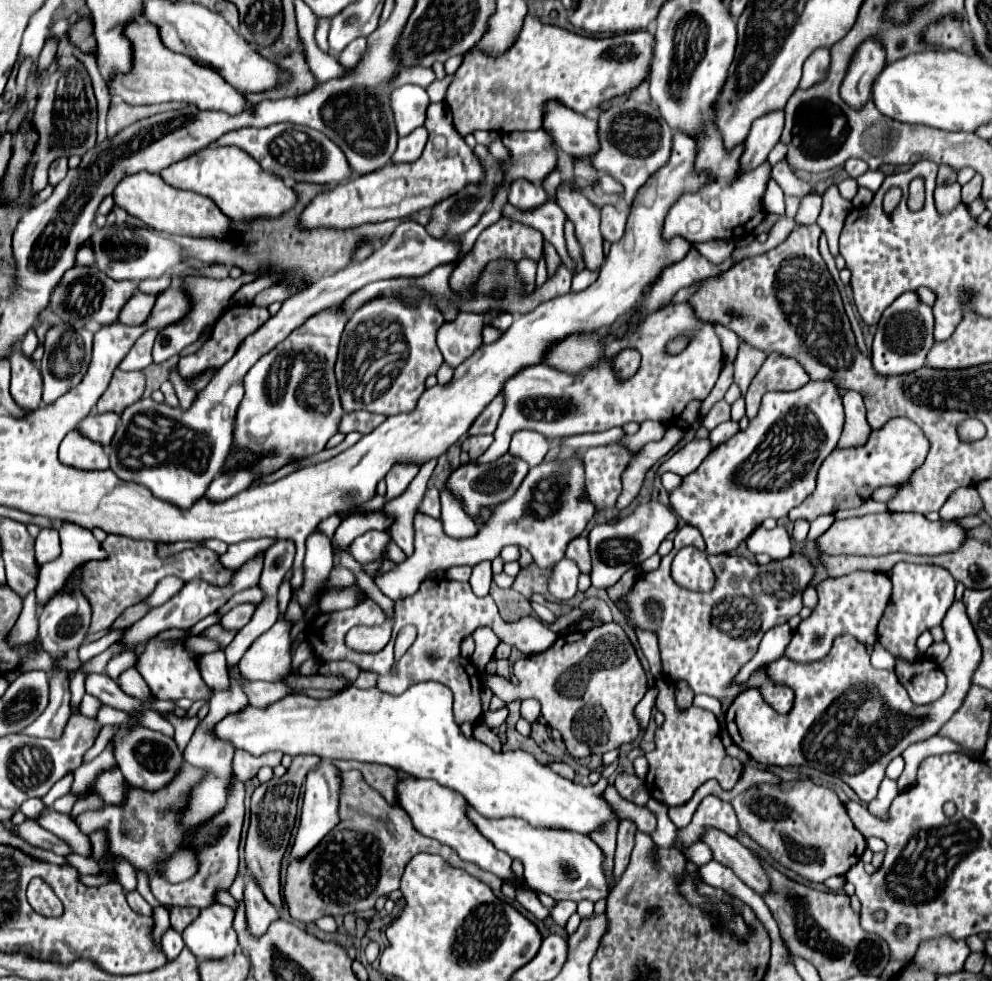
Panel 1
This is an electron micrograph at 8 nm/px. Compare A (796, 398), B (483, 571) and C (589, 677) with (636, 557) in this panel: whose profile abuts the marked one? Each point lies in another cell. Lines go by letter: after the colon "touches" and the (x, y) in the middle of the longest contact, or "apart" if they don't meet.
A: touches (672, 510)
B: apart
C: apart

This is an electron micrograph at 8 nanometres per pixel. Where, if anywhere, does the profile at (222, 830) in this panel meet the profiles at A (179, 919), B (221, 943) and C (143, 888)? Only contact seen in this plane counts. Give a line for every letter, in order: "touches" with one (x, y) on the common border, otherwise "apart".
A: touches (187, 905)
B: touches (208, 906)
C: touches (152, 892)

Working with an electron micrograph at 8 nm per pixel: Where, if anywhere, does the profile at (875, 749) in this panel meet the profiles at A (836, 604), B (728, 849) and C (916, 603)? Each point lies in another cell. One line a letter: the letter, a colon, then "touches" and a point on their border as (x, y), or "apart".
A: touches (829, 651)
B: apart
C: touches (946, 612)

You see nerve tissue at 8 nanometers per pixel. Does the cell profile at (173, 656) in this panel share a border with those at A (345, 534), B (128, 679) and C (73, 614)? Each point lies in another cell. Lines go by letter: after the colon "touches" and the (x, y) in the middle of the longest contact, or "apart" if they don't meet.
A: apart
B: touches (145, 682)
C: apart

